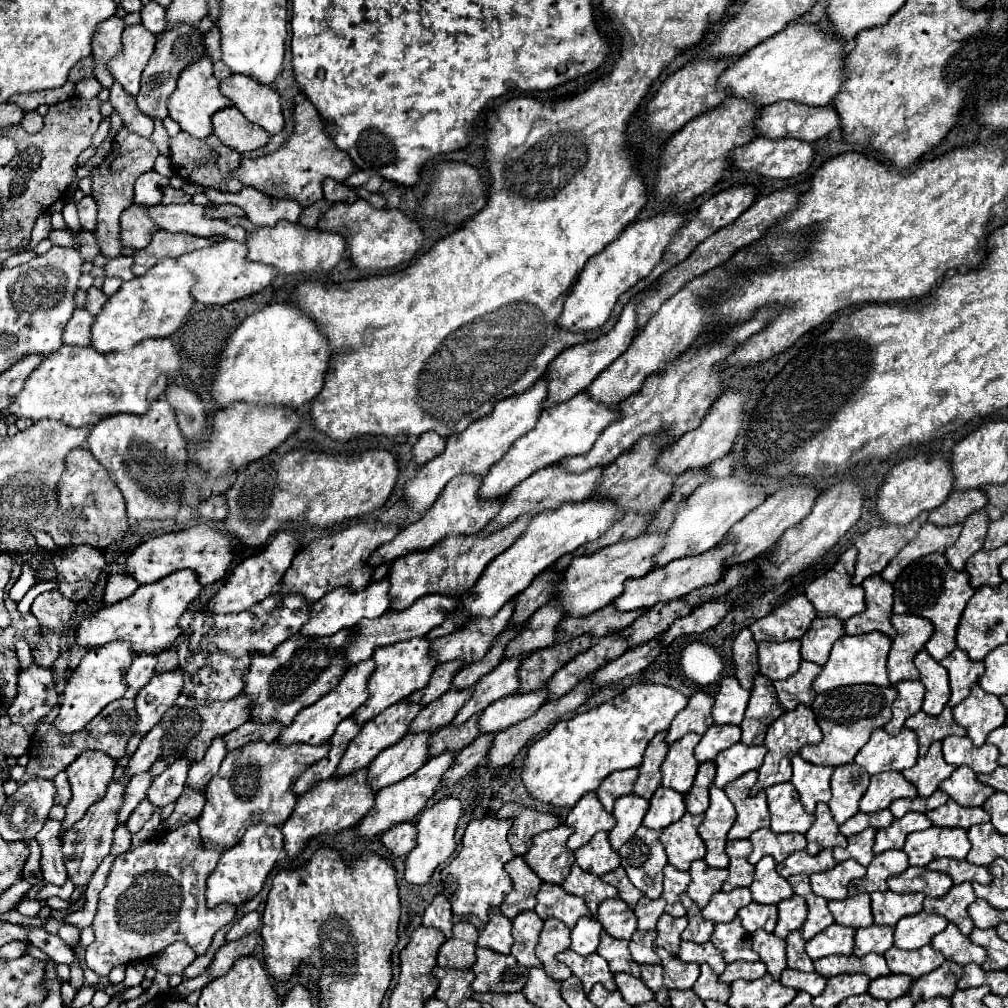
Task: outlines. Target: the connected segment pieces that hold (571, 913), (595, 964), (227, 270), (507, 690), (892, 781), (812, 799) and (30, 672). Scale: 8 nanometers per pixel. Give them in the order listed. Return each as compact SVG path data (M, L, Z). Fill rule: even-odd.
M545 882L539 888L535 912L543 920L557 918L557 920L565 922L567 928L575 928L575 924L581 916L589 916L589 910L587 910L583 898L567 894L557 884L545 884Z
M565 950L561 954L557 954L557 960L567 964L571 968L571 972L581 980L585 994L591 992L593 984L603 984L607 990L615 990L615 982L613 982L613 974L607 966L607 962L593 952L591 956L579 956L573 950Z
M223 240L219 244L207 246L203 250L193 250L189 254L183 254L177 258L181 266L189 268L193 276L197 278L197 284L193 286L193 298L207 306L225 306L233 300L241 300L245 296L261 292L265 286L271 284L271 280L277 276L277 270L267 264L257 264L245 260L247 246L235 240Z
M523 658L503 660L493 672L489 672L487 676L483 676L483 678L475 684L469 702L465 702L465 706L457 712L457 716L453 718L451 724L463 724L463 722L467 722L471 716L483 712L489 704L497 702L499 698L505 698L505 696L509 696L509 694L515 694L517 688L519 688L517 668L519 668L521 660L523 660Z
M879 772L871 776L871 784L859 802L861 812L877 812L889 808L897 798L917 798L915 786L901 772Z
M799 754L793 756L791 766L793 766L791 782L801 796L801 804L809 814L813 814L819 802L829 802L831 798L829 780L831 780L833 768L809 764Z
M31 664L19 670L19 696L9 706L7 714L13 724L33 724L41 720L57 704L53 674L49 668Z

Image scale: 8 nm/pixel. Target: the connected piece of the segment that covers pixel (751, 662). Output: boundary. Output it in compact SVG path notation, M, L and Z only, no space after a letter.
M743 628L733 642L733 662L737 670L737 680L743 688L751 690L753 676L757 672L757 642L749 628Z

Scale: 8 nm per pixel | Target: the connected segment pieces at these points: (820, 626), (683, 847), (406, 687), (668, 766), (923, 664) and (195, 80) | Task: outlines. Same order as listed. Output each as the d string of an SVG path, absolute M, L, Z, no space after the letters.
M815 618L801 638L801 656L803 660L823 666L829 658L831 646L837 638L845 634L843 622L839 618Z
M685 812L679 822L673 822L671 826L663 828L661 844L667 852L669 864L673 864L677 870L689 870L691 862L701 860L705 856L705 844L697 834L701 822L703 814L693 816Z
M413 638L413 640L405 640L405 642L397 642L393 646L381 646L375 648L373 654L375 660L375 670L367 682L367 690L369 690L369 698L363 706L359 706L353 714L353 720L363 726L365 722L369 722L371 718L375 718L377 714L381 714L385 708L389 708L391 704L397 704L399 700L407 698L409 694L413 694L415 690L421 690L427 686L433 668L437 666L437 660L433 660L429 656L429 640L427 638Z
M687 734L681 740L673 742L669 748L669 754L661 766L661 774L663 774L663 786L673 788L681 794L687 794L693 786L693 778L697 774L697 766L699 762L693 756L695 746L699 744L701 736L697 734Z
M921 650L915 658L915 666L921 672L921 682L925 684L923 710L931 716L941 714L943 706L949 702L949 674L947 670L929 656L927 650Z
M203 56L199 58L195 64L187 66L179 78L177 78L177 88L175 92L169 96L167 108L169 108L169 118L173 118L183 132L195 136L195 138L207 138L209 134L213 134L213 126L211 126L211 116L221 110L233 106L229 102L229 98L225 98L219 92L219 80L213 76L213 62Z

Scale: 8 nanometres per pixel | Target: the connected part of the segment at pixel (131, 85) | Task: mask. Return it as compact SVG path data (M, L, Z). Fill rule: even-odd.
M143 24L127 26L123 30L121 44L121 52L107 64L107 70L127 94L135 96L139 92L141 72L147 66L155 48L155 34L147 32Z

